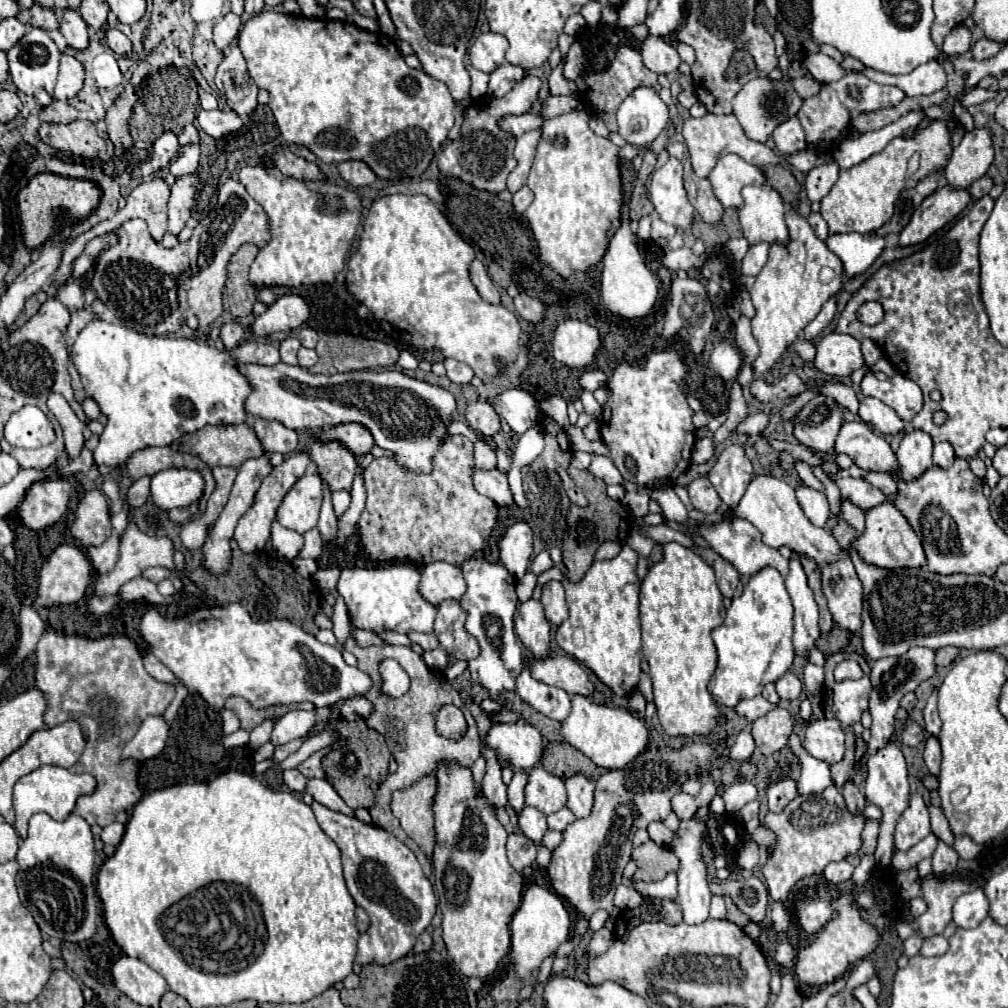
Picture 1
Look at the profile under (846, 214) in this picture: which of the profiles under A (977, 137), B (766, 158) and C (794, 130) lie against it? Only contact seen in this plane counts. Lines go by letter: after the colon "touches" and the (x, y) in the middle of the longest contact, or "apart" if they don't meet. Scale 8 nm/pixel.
A: touches (947, 159)
B: apart
C: apart

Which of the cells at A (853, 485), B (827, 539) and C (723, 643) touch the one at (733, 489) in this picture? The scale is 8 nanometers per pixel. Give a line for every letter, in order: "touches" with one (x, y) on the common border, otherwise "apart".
A: apart
B: touches (744, 492)
C: apart

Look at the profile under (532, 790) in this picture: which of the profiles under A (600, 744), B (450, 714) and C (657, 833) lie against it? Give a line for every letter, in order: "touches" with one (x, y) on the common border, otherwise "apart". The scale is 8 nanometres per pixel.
A: apart
B: apart
C: apart

